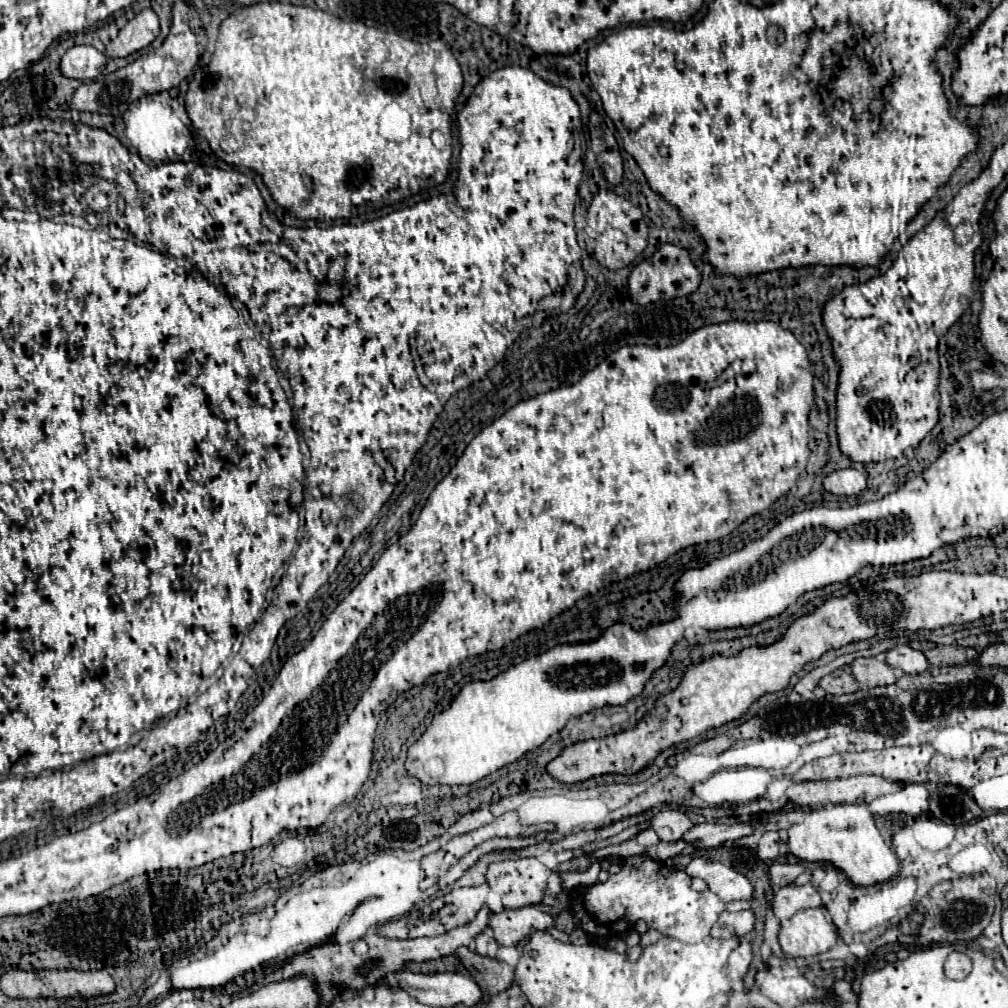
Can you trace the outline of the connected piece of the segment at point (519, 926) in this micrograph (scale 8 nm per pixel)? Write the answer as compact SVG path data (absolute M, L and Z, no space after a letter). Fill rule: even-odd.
M528 905L516 911L504 909L500 913L492 913L488 925L494 931L494 939L498 941L498 945L516 945L522 937L538 929L548 929L552 927L552 923L552 915L542 913L536 905Z

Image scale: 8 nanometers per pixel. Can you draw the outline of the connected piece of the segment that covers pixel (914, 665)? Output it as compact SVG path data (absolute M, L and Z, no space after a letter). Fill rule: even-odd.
M896 645L884 653L886 663L892 669L904 671L904 673L924 673L928 669L928 659L922 651L916 651L908 645Z

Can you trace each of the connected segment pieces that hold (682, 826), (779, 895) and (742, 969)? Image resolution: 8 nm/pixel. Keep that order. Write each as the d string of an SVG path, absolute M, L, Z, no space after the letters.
M662 809L656 813L650 821L650 829L656 831L656 835L662 841L678 841L684 837L686 831L692 829L692 821L686 813L676 809Z
M786 885L780 887L774 895L774 903L772 903L772 911L780 921L790 919L794 913L808 909L808 907L820 907L822 899L816 891L814 885Z
M740 941L740 945L728 957L728 977L732 979L732 983L742 981L750 961L752 961L752 947L748 941Z

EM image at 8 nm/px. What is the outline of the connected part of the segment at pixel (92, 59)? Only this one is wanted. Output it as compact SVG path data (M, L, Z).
M88 45L68 49L60 61L60 71L70 79L96 79L106 67L106 55Z

